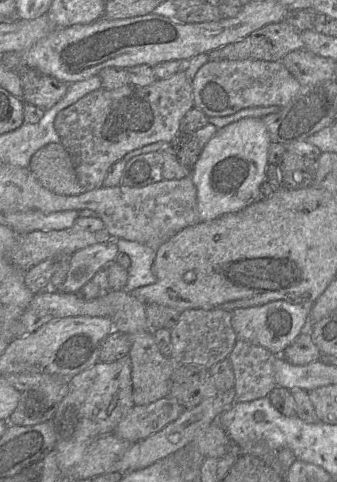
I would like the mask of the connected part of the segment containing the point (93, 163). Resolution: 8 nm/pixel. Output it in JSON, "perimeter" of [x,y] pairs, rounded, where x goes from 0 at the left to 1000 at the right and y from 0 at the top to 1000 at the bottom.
{"perimeter":[[[546,147],[439,178],[377,174],[341,187],[294,185],[178,230],[160,251],[178,295],[208,320],[252,396],[306,386],[326,346],[415,305],[507,295],[537,272],[537,249],[576,222],[570,166]]]}

